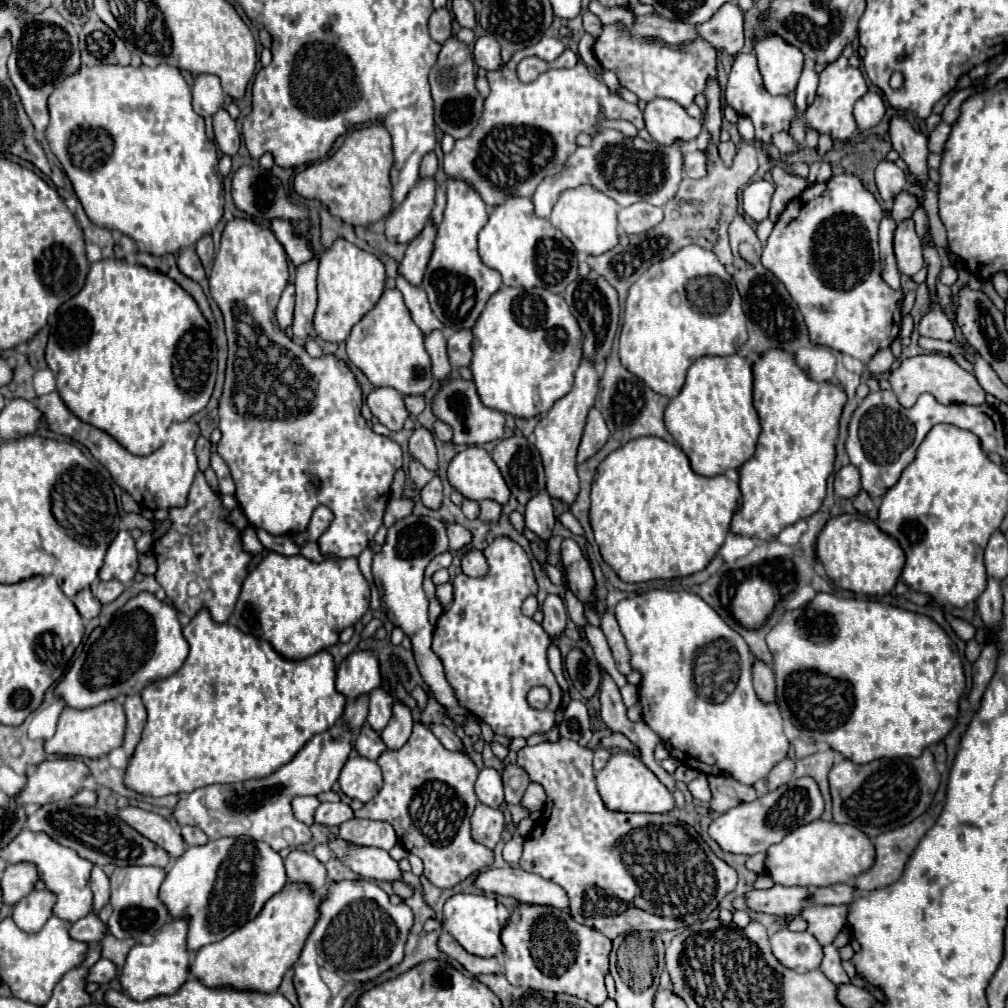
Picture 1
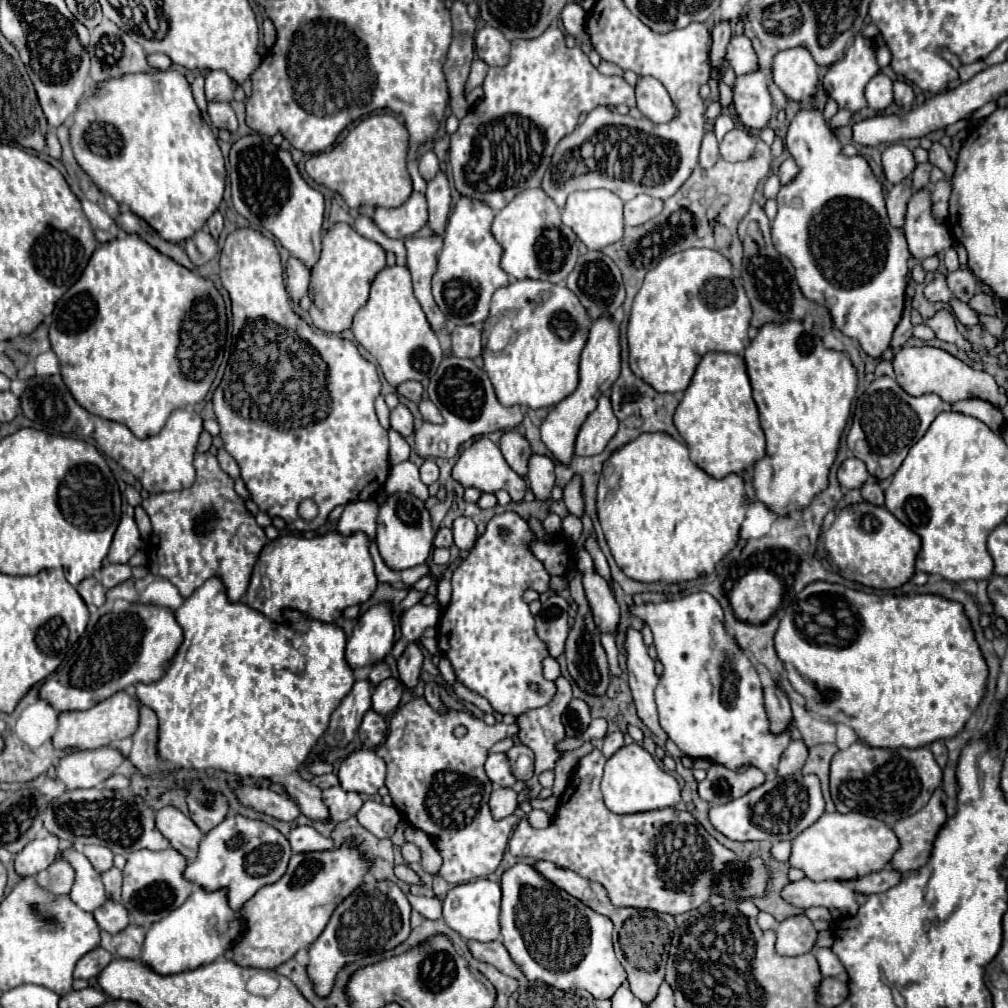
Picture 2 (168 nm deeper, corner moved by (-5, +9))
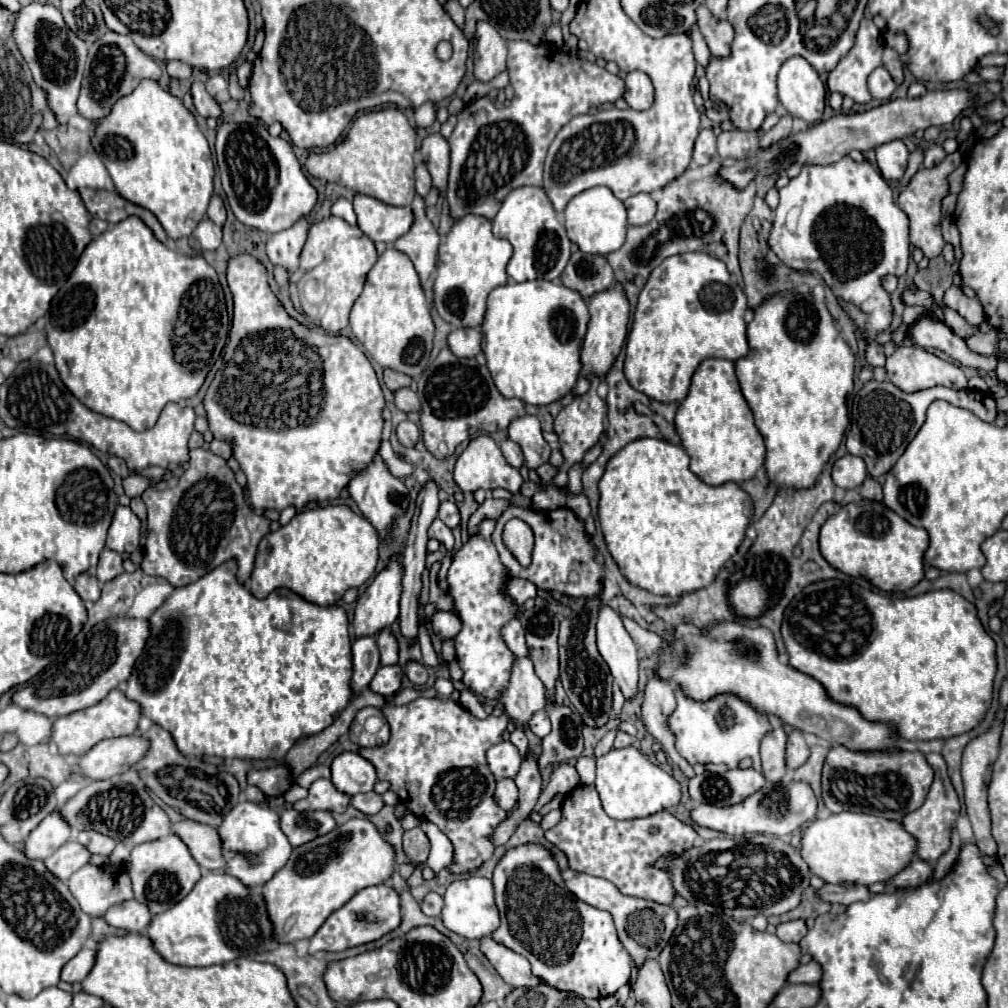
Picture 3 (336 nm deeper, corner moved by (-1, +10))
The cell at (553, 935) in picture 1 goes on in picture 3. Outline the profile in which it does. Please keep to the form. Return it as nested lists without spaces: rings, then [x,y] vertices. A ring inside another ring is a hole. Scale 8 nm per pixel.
[[[537,843],[509,849],[493,869],[501,925],[493,939],[529,959],[533,975],[559,991],[601,999],[629,983],[631,957],[621,947],[613,917],[579,901],[561,879],[553,853]]]

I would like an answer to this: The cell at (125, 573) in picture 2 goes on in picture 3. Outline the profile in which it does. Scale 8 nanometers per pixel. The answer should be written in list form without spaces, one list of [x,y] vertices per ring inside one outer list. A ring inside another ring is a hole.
[[[103,549],[101,557],[99,557],[99,565],[97,565],[97,579],[101,583],[111,581],[113,577],[117,577],[119,573],[123,573],[123,565],[121,565],[121,555],[113,549]]]

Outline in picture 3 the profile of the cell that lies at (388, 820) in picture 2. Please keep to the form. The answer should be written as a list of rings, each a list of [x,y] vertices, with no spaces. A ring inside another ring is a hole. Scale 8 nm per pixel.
[[[385,791],[385,793],[359,793],[355,797],[351,797],[351,805],[359,811],[363,811],[365,815],[375,815],[381,811],[383,805],[397,805],[397,795],[393,791]]]

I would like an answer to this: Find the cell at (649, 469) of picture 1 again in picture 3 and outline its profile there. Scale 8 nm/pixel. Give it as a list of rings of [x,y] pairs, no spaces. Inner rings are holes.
[[[637,439],[615,453],[599,481],[599,493],[599,523],[611,557],[631,585],[653,595],[679,597],[713,583],[721,567],[735,555],[745,539],[745,529],[753,515],[751,497],[737,483],[719,487],[703,483],[691,473],[685,449],[663,439]]]

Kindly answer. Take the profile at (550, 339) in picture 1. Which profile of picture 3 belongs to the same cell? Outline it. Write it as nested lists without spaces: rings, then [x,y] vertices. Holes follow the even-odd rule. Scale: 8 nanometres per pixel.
[[[535,279],[525,283],[507,283],[489,293],[483,329],[483,353],[489,373],[503,397],[517,397],[529,405],[549,405],[565,397],[577,383],[581,371],[581,345],[587,333],[589,311],[581,295],[565,285]]]

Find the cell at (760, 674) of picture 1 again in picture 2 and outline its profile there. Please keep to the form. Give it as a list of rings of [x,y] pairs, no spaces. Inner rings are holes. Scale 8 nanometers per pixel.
[[[767,686],[763,688],[765,696],[765,708],[771,720],[771,730],[773,732],[783,732],[791,720],[791,708],[785,692],[779,686]]]

